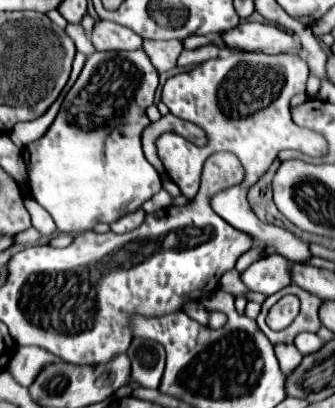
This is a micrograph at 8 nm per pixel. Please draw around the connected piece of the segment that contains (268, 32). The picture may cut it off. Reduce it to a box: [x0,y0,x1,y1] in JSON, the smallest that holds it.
[222,21,300,53]

